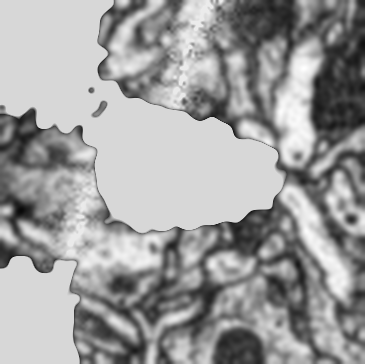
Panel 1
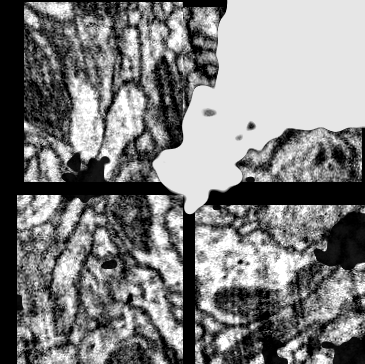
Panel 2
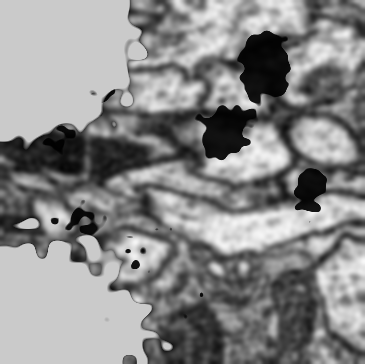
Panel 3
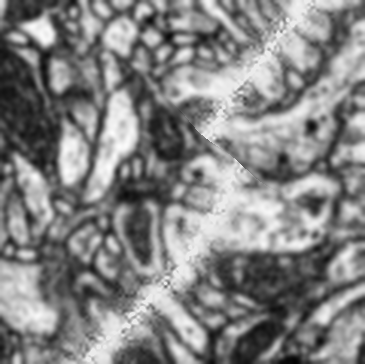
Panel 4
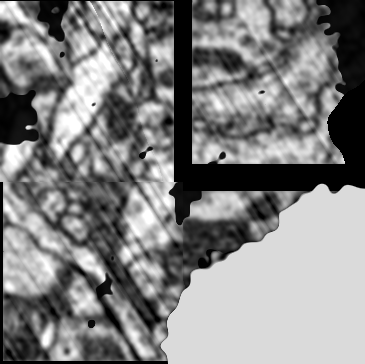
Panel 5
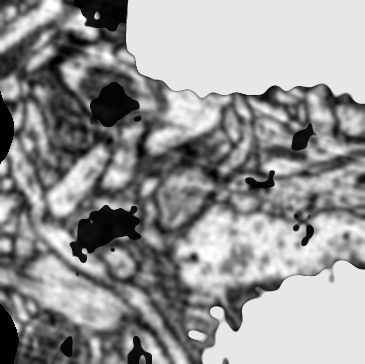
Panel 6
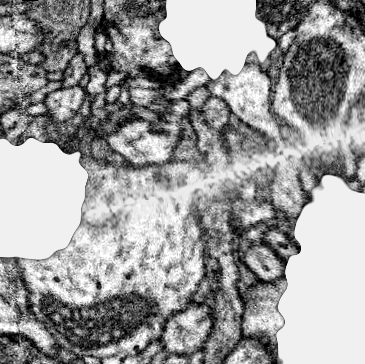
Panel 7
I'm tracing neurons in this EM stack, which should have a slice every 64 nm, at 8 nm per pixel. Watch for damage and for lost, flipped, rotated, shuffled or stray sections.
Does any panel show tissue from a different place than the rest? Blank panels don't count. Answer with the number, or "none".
3

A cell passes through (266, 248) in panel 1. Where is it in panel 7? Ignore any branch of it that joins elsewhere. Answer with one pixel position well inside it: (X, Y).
(261, 261)

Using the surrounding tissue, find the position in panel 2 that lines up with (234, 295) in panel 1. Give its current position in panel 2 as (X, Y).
(127, 311)

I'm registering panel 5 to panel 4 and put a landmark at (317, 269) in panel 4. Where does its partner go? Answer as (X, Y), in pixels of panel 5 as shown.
(239, 233)

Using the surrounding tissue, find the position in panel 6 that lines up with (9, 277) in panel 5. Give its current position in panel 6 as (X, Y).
(51, 299)

